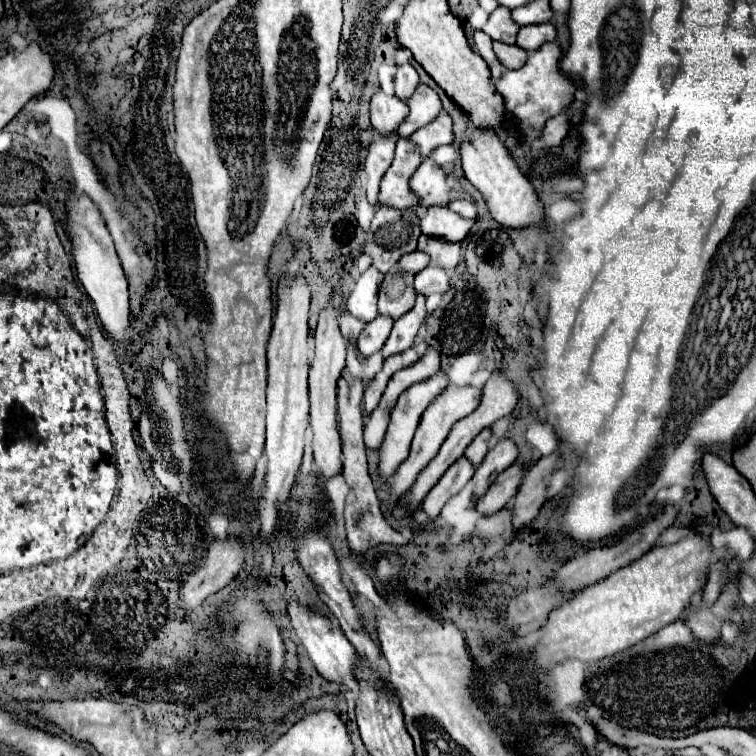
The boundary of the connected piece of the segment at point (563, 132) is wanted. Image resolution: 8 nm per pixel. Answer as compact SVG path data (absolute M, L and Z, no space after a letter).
M559 114L553 120L547 120L545 128L541 130L541 138L547 142L547 146L561 146L569 132L571 132L569 118L565 114Z

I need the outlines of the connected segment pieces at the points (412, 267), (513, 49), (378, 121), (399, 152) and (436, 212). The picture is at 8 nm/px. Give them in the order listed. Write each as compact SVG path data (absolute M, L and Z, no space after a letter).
M415 250L415 252L405 254L405 256L399 260L399 264L397 264L399 270L407 270L407 272L411 272L411 274L421 272L425 266L429 266L429 256L427 256L427 252L421 252L421 250Z
M493 42L493 50L505 68L521 68L527 62L527 52L521 50L519 46Z
M377 92L371 98L371 126L375 132L379 132L379 136L395 136L397 124L401 124L407 114L407 104L397 96L385 96L383 92Z
M409 138L397 140L395 160L381 180L379 204L395 208L415 208L419 204L417 194L409 188L409 178L421 164L421 154Z
M447 206L427 208L427 214L421 218L421 230L427 236L437 236L443 240L461 242L473 228L473 220L461 218L457 212Z

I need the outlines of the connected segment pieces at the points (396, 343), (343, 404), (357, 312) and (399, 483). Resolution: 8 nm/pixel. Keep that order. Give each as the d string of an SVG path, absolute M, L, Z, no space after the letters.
M419 294L415 306L405 316L401 316L399 320L395 320L391 336L389 336L389 340L385 342L385 346L381 350L385 358L389 358L391 354L405 352L407 348L413 346L417 330L419 330L419 326L425 320L425 314L427 314L427 310L425 310L425 296Z
M347 368L341 374L341 380L337 382L337 410L341 422L339 432L343 442L343 478L349 484L349 494L345 500L345 528L347 528L349 548L355 552L365 552L367 548L383 542L407 544L407 540L385 522L373 482L367 474L367 456L363 444L363 382L359 378L353 378Z
M369 268L367 272L361 274L361 278L357 280L353 292L347 298L347 310L365 322L371 322L373 318L377 318L377 288L383 280L383 274L377 272L377 268Z
M447 386L435 400L433 404L429 404L427 412L421 416L421 422L419 422L419 428L415 432L415 438L413 438L413 444L411 444L411 452L407 456L405 462L401 462L401 466L397 468L395 476L393 476L393 482L391 482L391 496L393 500L397 500L403 492L407 492L411 488L411 484L415 482L415 478L419 476L419 472L429 464L431 458L435 458L435 454L439 452L443 440L447 438L451 426L461 420L463 416L469 416L481 402L481 388L475 388L475 386Z

